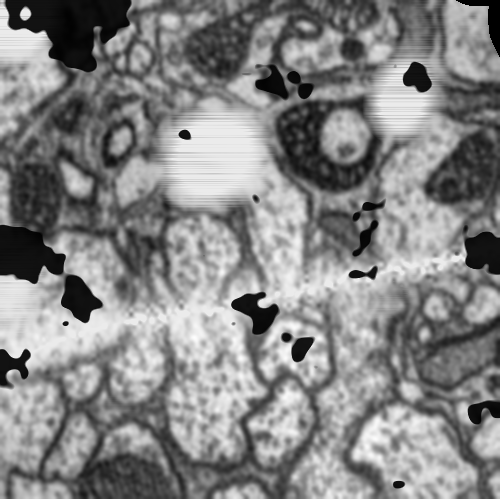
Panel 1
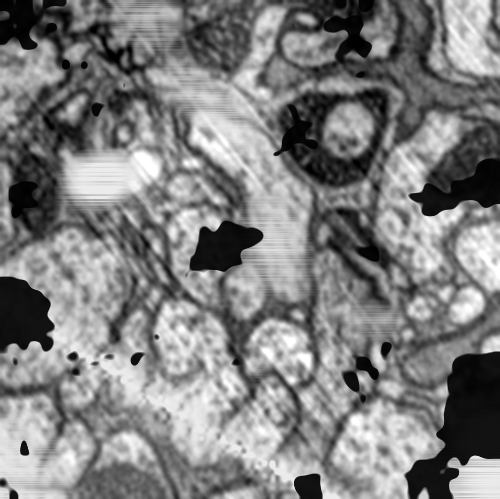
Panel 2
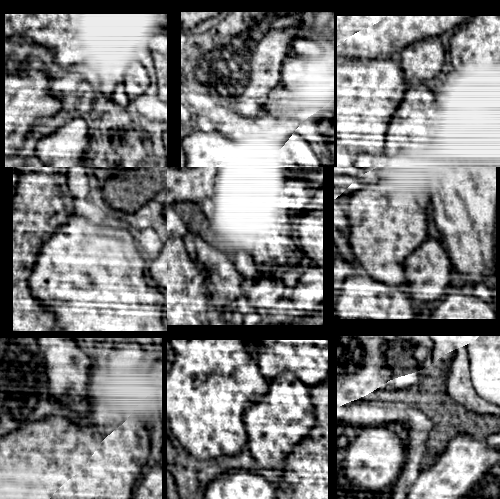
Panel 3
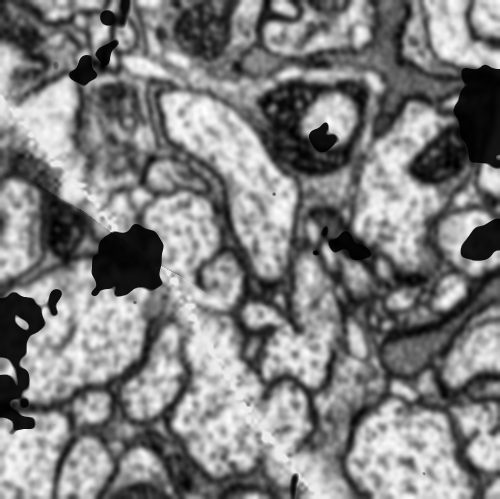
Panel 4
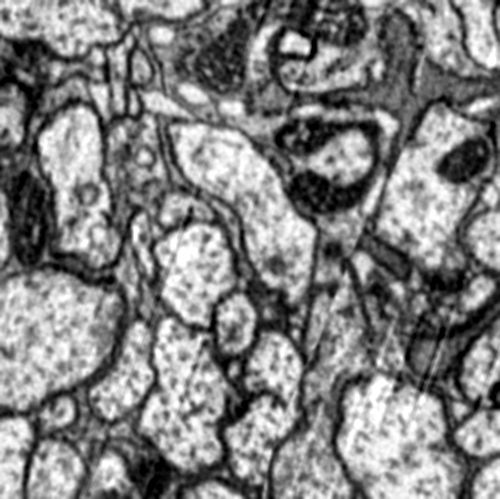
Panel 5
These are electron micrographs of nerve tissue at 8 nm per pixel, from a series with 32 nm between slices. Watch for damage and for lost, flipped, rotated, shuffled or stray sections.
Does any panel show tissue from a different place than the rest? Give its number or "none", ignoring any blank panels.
none

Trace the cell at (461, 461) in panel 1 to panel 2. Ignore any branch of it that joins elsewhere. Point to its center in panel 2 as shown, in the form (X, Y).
(395, 454)

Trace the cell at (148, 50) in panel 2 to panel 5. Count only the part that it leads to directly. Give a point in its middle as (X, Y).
(141, 71)

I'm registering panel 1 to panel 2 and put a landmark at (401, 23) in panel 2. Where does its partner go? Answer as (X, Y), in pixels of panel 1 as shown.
(398, 30)

